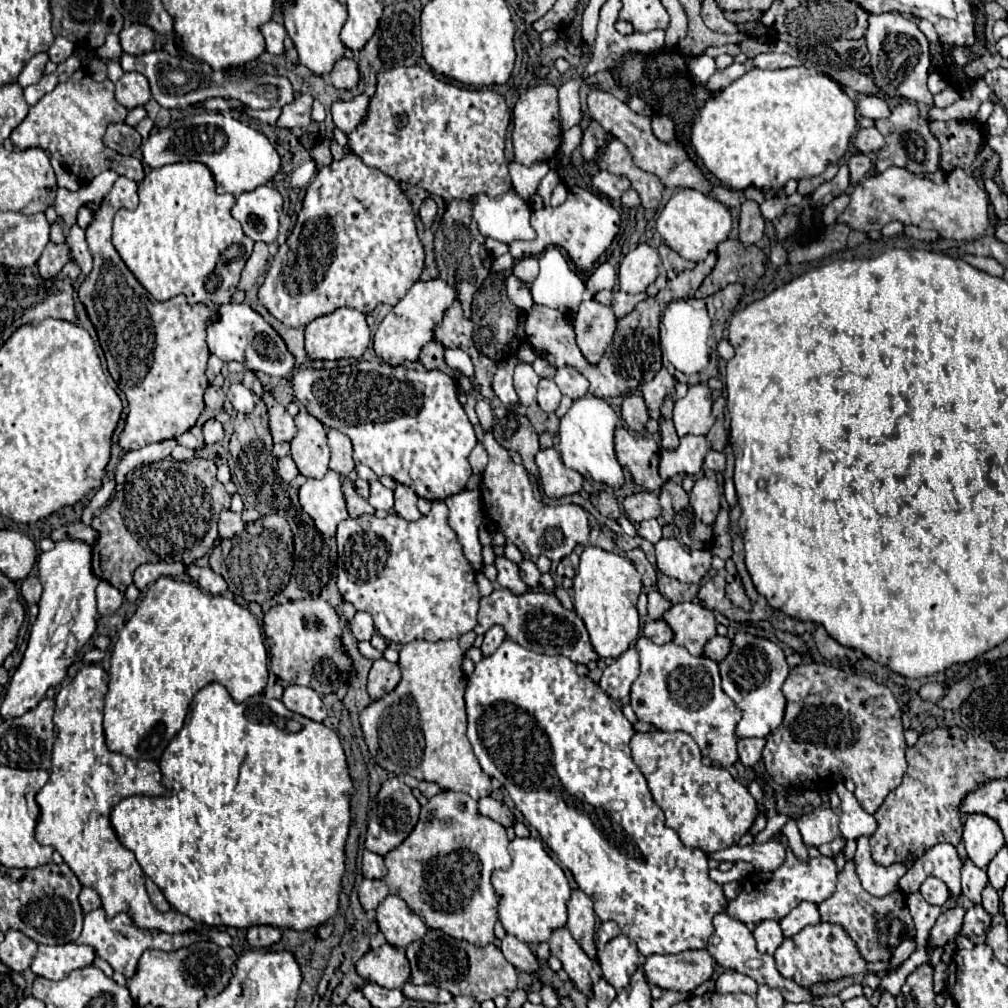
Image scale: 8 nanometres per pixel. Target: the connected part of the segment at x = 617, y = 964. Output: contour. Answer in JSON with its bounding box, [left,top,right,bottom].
[598,934,640,990]

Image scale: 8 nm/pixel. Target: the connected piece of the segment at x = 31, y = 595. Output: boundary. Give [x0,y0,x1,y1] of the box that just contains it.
[20,576,42,604]

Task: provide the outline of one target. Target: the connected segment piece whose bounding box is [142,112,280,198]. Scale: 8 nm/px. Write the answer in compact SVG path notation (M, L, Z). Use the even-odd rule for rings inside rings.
M200 112L170 122L170 126L150 134L148 142L142 146L142 158L150 168L176 162L202 162L214 176L216 192L228 192L236 198L242 192L268 184L280 170L280 156L268 138L234 120L228 112Z

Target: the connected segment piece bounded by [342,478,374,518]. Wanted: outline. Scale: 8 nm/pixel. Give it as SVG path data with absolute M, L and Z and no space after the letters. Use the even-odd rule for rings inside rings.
M344 478L342 490L344 490L346 504L348 504L348 514L350 514L352 518L358 518L358 516L362 516L362 514L374 514L374 508L372 508L362 496L358 496L356 486L354 486L354 482L352 482L350 478Z

